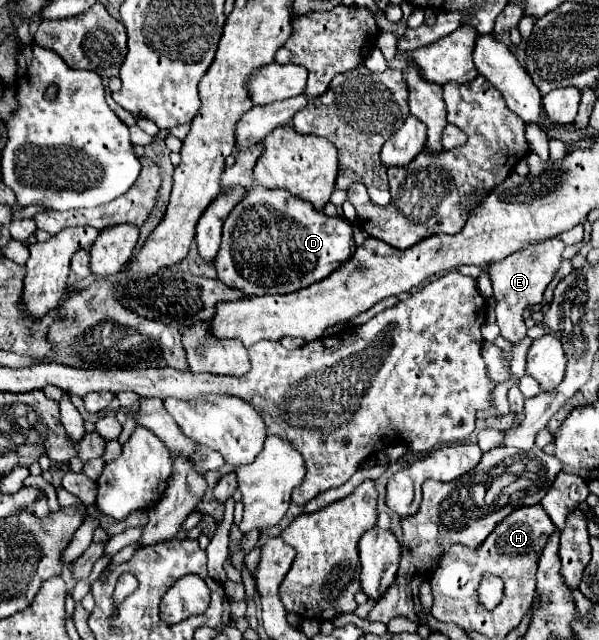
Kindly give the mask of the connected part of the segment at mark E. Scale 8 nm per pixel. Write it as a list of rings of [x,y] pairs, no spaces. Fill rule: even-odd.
[[[553,237],[549,241],[543,241],[541,245],[523,249],[521,253],[513,253],[513,257],[497,263],[497,265],[489,265],[489,277],[493,281],[493,295],[497,299],[497,307],[495,307],[495,315],[497,315],[497,325],[501,329],[501,335],[509,341],[521,341],[527,333],[525,321],[523,321],[523,309],[527,305],[539,303],[543,299],[543,291],[545,287],[551,283],[551,279],[555,277],[555,273],[559,271],[561,265],[561,251],[563,251],[563,243]]]

